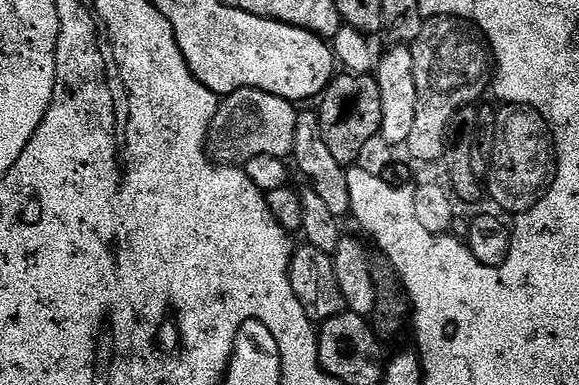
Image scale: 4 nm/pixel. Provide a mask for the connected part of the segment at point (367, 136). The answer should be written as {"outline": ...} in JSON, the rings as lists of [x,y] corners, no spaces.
{"outline":[[[338,74],[320,96],[320,103],[321,136],[323,141],[327,141],[327,149],[331,149],[335,161],[343,165],[356,164],[363,145],[381,133],[383,97],[376,78],[372,74]]]}

